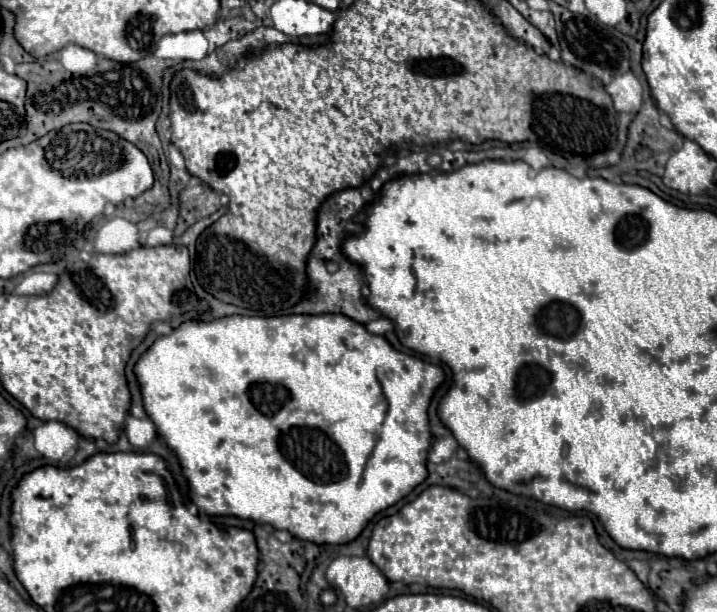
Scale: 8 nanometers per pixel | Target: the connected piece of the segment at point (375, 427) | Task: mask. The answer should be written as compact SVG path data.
M290 314L290 316L224 316L212 322L186 320L172 330L170 336L160 336L136 362L134 374L140 384L144 410L156 426L158 436L178 456L182 474L188 482L192 504L208 514L238 516L254 522L270 524L278 530L288 530L292 536L316 544L346 544L352 542L380 510L404 498L426 476L426 452L430 448L428 404L434 390L444 380L444 370L416 356L394 350L382 336L370 334L358 322L350 322L344 314Z

